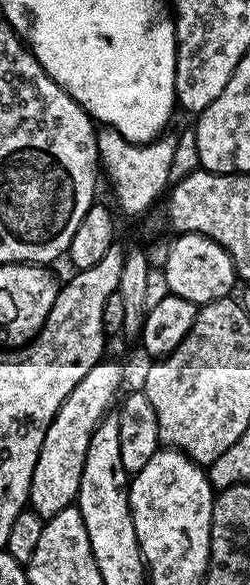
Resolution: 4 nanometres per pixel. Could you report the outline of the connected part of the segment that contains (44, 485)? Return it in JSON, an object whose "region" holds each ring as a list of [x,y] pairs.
{"region":[[[101,360],[95,367],[91,367],[91,371],[87,371],[87,375],[83,375],[83,379],[79,379],[79,383],[75,383],[75,391],[71,391],[71,395],[63,399],[55,419],[51,419],[51,427],[47,427],[47,435],[43,435],[43,447],[39,447],[39,459],[35,459],[35,471],[31,475],[28,503],[28,508],[43,519],[59,515],[59,511],[63,511],[77,500],[79,479],[83,479],[83,463],[87,459],[87,443],[91,443],[91,435],[95,427],[99,427],[99,423],[105,420],[112,410],[109,408],[112,407],[113,400],[115,400],[114,405],[118,400],[117,392],[120,391],[121,380],[125,377],[120,363],[109,360]]]}

